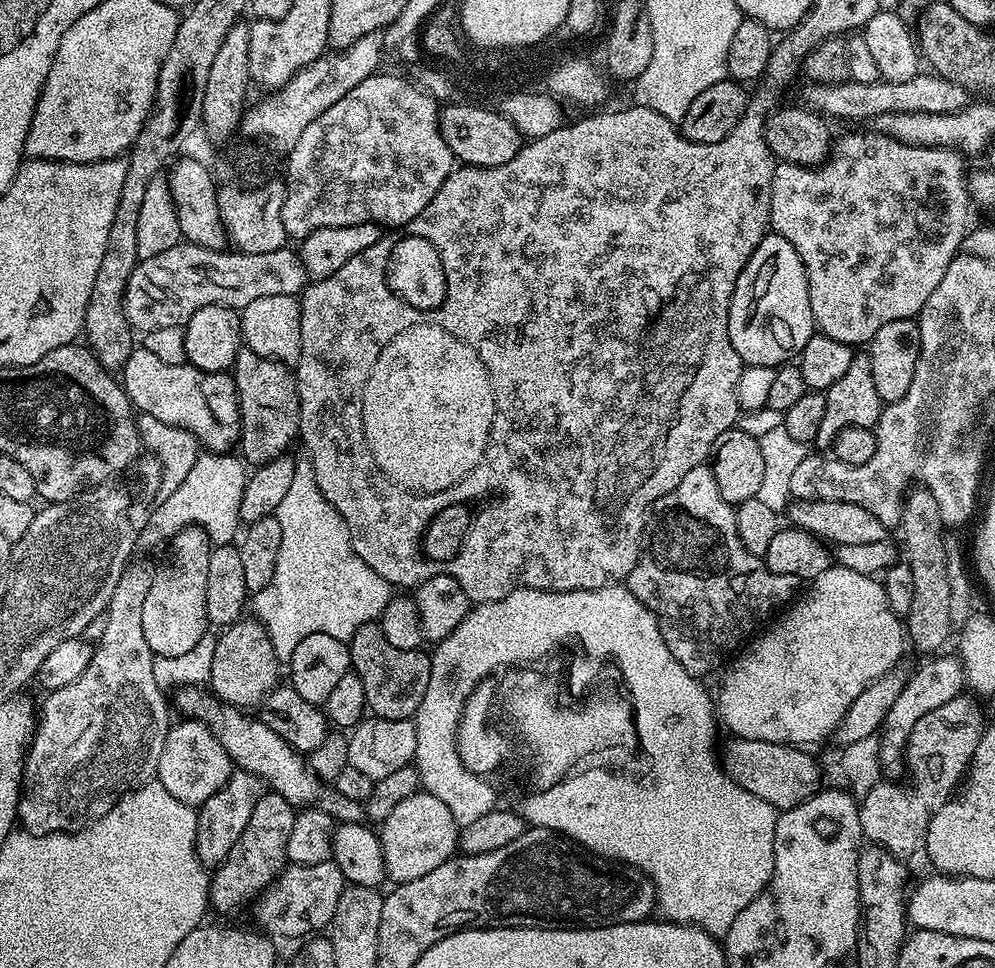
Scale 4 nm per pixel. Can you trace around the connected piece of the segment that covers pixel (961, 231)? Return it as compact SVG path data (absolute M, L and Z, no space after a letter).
M848 132L845 136L837 135L832 151L827 160L815 168L803 168L800 164L777 163L772 170L772 193L770 194L770 228L775 235L786 238L794 250L798 250L798 258L802 258L802 266L808 279L810 294L810 310L815 327L834 342L853 346L867 345L878 334L878 330L886 322L910 320L919 317L926 298L934 294L934 286L942 282L942 274L946 274L946 266L961 251L963 238L970 231L968 224L968 181L964 172L965 157L955 148L924 148L921 144L904 144L883 132Z

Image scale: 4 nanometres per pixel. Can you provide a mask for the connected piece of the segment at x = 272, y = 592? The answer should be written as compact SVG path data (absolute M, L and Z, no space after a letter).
M297 459L290 490L274 515L278 526L282 526L282 550L278 550L278 566L274 566L270 586L266 586L266 590L258 590L251 597L250 608L256 611L253 612L255 619L268 631L277 661L288 661L294 654L294 646L298 646L298 642L310 634L330 634L330 638L348 642L362 625L379 621L382 610L386 610L392 601L393 585L388 584L386 578L374 574L374 570L370 570L370 566L358 558L346 522L338 510L326 502L314 478L311 459Z

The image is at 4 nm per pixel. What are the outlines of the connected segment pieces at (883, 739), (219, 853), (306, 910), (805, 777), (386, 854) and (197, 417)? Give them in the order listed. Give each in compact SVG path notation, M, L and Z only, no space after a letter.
M936 654L925 659L925 664L917 672L913 671L909 675L905 688L895 699L894 706L890 707L890 712L886 714L882 731L878 736L880 739L880 767L885 777L896 778L899 777L896 776L899 772L905 771L906 749L910 730L914 730L914 722L918 722L918 718L923 718L925 714L930 714L930 710L938 710L938 706L950 702L965 691L966 677L959 655L944 655Z
M236 770L214 795L199 805L196 814L196 853L205 868L215 869L216 865L224 861L226 854L230 854L234 842L242 838L242 830L246 830L250 814L254 814L254 806L258 798L264 796L265 791L266 785L260 777L243 770Z
M331 859L314 866L289 863L276 877L270 887L260 893L256 907L256 920L269 937L285 936L288 940L299 941L311 937L329 927L338 910L338 898L342 898L346 881L342 870Z
M739 738L729 739L729 744L722 748L722 767L727 772L728 777L733 782L752 796L762 798L762 802L770 802L778 810L796 808L802 802L806 802L810 797L821 791L820 784L820 764L811 756L811 751L800 746L791 744L775 744L765 740L741 740Z
M419 790L403 799L378 828L387 879L405 884L414 882L414 878L422 878L422 874L430 874L430 870L438 870L442 862L457 855L460 829L454 814L450 814L450 806L446 806L442 798Z
M136 346L133 347L128 361L124 363L122 387L140 412L154 414L154 418L162 422L185 428L187 432L196 436L209 453L227 453L237 447L240 439L239 395L236 393L233 377L228 372L203 372L187 362L170 366L156 355L150 354L150 350Z

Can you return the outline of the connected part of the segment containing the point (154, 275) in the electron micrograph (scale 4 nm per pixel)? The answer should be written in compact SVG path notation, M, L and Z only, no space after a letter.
M188 241L175 244L169 250L154 255L153 258L137 261L134 273L127 280L127 286L124 288L124 309L127 320L131 322L137 333L154 333L165 327L183 327L198 310L206 305L220 304L227 308L242 310L257 298L273 297L277 294L299 295L307 287L310 277L299 253L295 249L290 249L291 247L285 246L278 250L266 251L265 254L250 254L239 250L218 251L200 247Z

